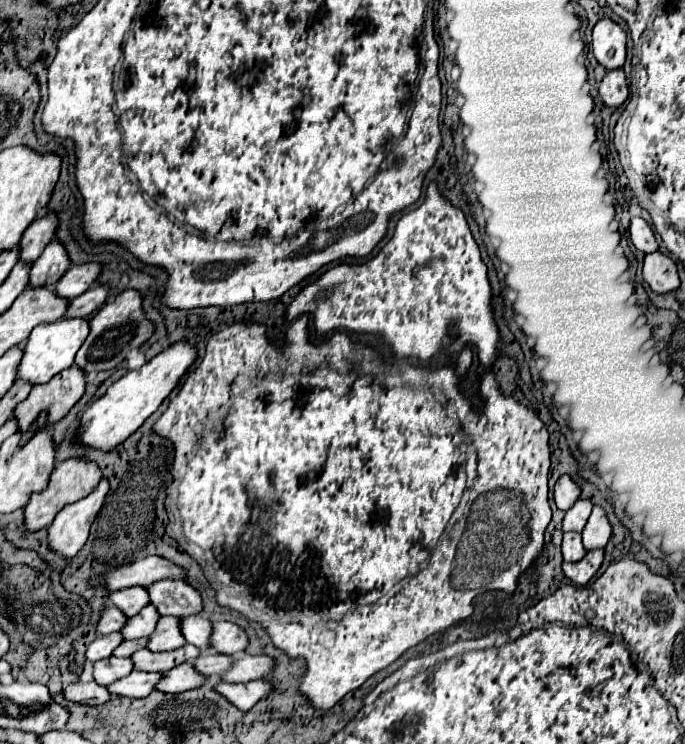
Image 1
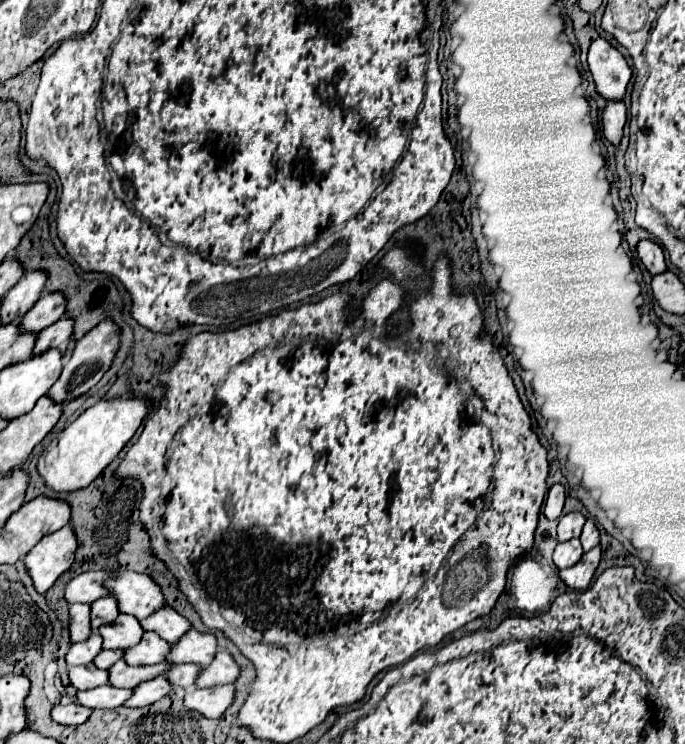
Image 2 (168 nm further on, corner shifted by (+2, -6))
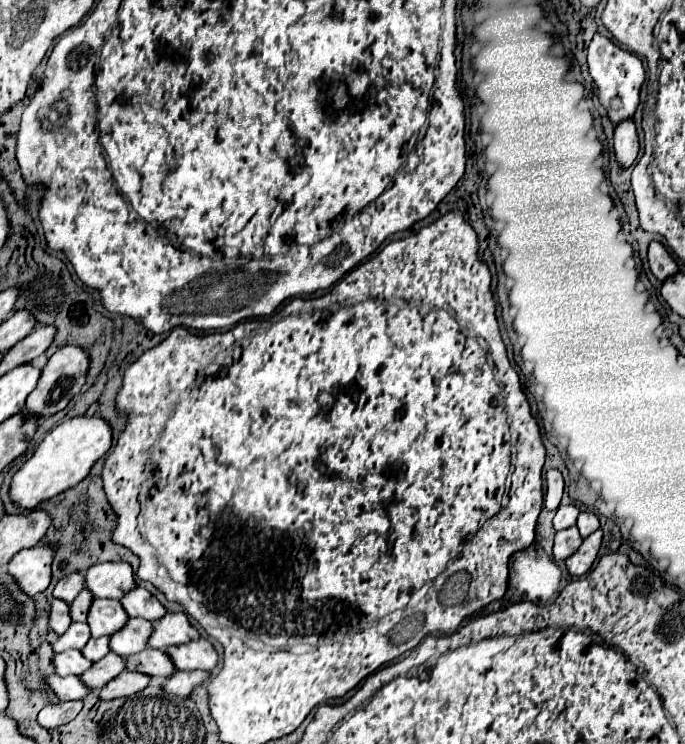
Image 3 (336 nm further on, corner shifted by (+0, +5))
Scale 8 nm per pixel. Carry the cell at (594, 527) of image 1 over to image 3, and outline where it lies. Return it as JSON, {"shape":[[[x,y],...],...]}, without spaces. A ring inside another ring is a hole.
{"shape":[[[580,513],[576,527],[580,529],[582,537],[588,537],[590,533],[594,533],[600,527],[600,523],[598,523],[598,517],[594,513]]]}

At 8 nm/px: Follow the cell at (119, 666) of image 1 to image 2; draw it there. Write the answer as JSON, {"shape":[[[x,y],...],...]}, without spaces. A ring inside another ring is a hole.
{"shape":[[[94,664],[70,668],[68,670],[68,678],[70,678],[70,684],[76,690],[90,690],[90,688],[108,684],[108,672],[106,670],[98,670]]]}

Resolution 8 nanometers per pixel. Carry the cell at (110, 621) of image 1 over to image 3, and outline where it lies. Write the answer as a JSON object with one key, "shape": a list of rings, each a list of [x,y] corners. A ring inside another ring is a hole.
{"shape":[[[52,599],[52,611],[50,611],[50,627],[52,627],[52,631],[62,635],[62,633],[68,631],[70,623],[72,623],[70,605],[66,601]]]}

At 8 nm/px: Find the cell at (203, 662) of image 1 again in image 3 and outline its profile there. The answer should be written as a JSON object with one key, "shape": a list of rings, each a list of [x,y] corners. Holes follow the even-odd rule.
{"shape":[[[146,647],[142,651],[142,655],[132,655],[126,659],[128,663],[128,669],[130,671],[144,671],[146,675],[150,675],[152,679],[154,677],[162,677],[164,681],[176,671],[172,659],[168,659],[168,653],[164,651],[158,651],[158,649],[152,649],[152,647]]]}

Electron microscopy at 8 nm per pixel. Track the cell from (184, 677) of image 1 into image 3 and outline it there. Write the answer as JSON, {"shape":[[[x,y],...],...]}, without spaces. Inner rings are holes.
{"shape":[[[124,671],[120,677],[112,679],[108,685],[102,687],[100,699],[116,699],[116,697],[132,697],[134,693],[146,689],[150,685],[150,675],[146,673],[132,673]]]}

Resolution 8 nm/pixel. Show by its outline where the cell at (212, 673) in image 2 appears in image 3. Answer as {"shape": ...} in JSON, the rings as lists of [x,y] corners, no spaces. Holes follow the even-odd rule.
{"shape":[[[208,639],[192,641],[188,645],[174,645],[172,649],[166,649],[166,653],[174,661],[176,669],[184,671],[194,671],[194,669],[212,671],[218,663],[218,651]]]}

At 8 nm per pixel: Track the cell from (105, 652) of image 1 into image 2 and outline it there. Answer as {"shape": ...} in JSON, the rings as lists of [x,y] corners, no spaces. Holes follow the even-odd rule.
{"shape":[[[96,630],[88,636],[88,640],[70,646],[70,650],[66,652],[66,666],[70,668],[78,664],[90,664],[100,650],[102,650],[102,636]]]}

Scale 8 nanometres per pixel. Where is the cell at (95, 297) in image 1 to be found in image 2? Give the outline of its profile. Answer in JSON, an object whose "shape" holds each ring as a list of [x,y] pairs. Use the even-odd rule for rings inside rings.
{"shape":[[[60,318],[58,322],[54,322],[52,326],[48,326],[46,330],[42,330],[36,336],[36,344],[32,350],[32,356],[40,356],[42,352],[50,350],[50,348],[60,348],[62,344],[66,344],[72,336],[72,320],[70,318]]]}

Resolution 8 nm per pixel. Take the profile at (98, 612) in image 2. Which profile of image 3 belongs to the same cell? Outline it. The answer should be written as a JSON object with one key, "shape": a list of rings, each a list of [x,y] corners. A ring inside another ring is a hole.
{"shape":[[[82,589],[82,591],[80,591],[80,595],[76,597],[76,601],[72,601],[70,604],[70,615],[72,617],[72,621],[86,621],[92,601],[94,601],[92,591]]]}

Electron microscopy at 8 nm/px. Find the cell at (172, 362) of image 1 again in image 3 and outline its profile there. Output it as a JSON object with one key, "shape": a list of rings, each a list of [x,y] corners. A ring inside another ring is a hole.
{"shape":[[[76,415],[76,417],[70,417],[66,421],[62,421],[56,429],[52,429],[44,441],[38,445],[36,453],[14,473],[12,477],[12,485],[10,485],[10,497],[12,501],[20,507],[20,509],[34,509],[40,501],[44,499],[50,499],[74,485],[78,485],[92,469],[92,465],[104,457],[112,447],[112,425],[108,419],[100,417],[100,415]]]}

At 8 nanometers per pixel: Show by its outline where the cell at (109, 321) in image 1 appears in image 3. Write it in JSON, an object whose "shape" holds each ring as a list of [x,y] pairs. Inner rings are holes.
{"shape":[[[76,345],[60,347],[48,359],[48,363],[42,371],[42,377],[38,381],[38,387],[28,395],[24,413],[26,415],[38,415],[40,419],[44,419],[44,417],[50,417],[50,415],[62,411],[72,401],[72,397],[80,393],[82,385],[86,383],[88,367],[90,367],[90,351],[88,349],[82,349],[82,347],[76,347]]]}

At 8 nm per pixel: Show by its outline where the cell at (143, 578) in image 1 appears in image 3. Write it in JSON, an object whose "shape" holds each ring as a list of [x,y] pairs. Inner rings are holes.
{"shape":[[[70,573],[66,577],[62,577],[56,587],[54,587],[54,597],[62,599],[62,601],[74,601],[76,595],[84,589],[84,575],[82,573]]]}

